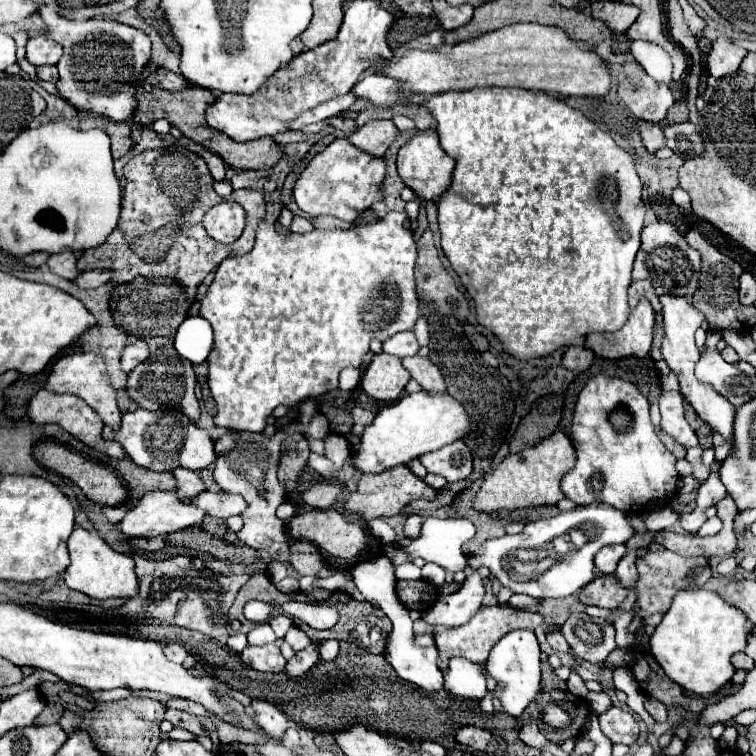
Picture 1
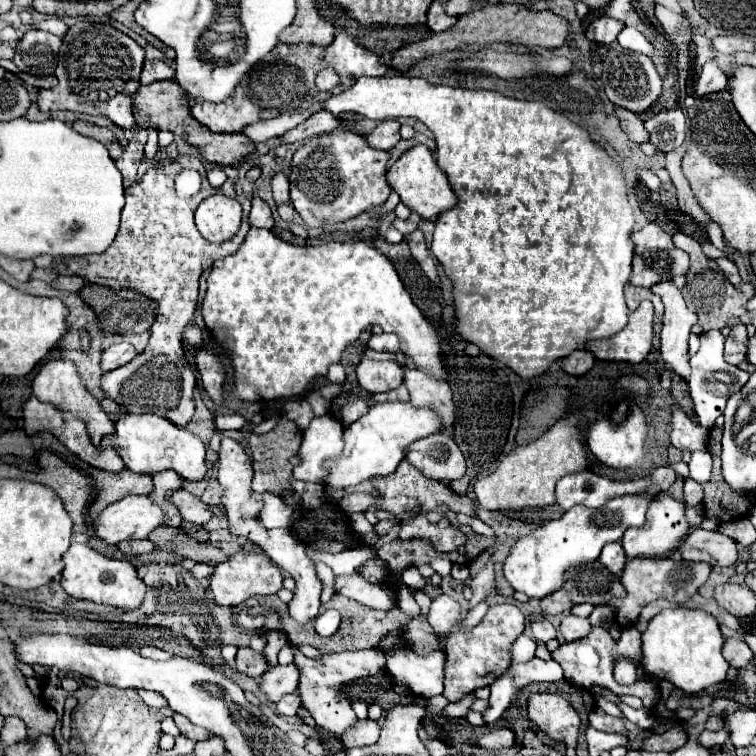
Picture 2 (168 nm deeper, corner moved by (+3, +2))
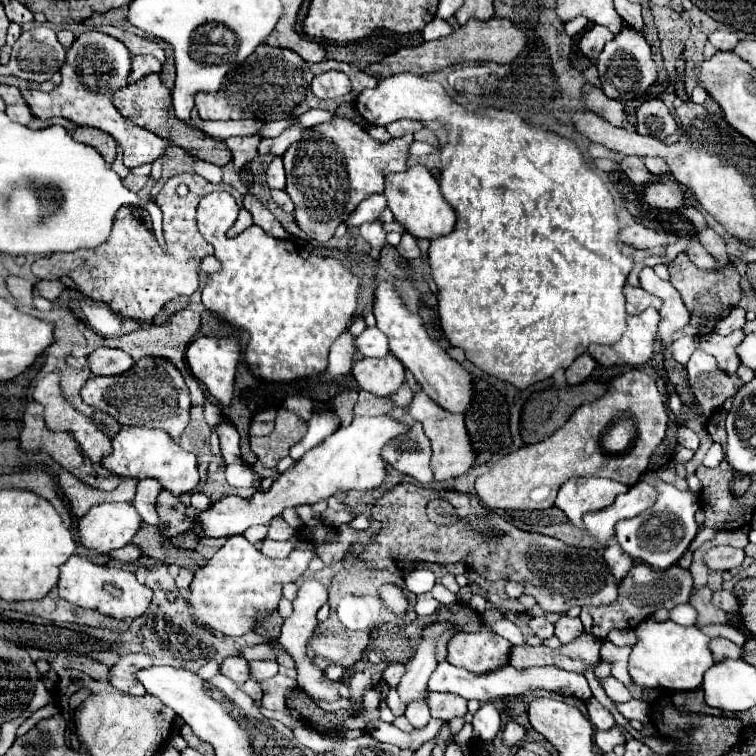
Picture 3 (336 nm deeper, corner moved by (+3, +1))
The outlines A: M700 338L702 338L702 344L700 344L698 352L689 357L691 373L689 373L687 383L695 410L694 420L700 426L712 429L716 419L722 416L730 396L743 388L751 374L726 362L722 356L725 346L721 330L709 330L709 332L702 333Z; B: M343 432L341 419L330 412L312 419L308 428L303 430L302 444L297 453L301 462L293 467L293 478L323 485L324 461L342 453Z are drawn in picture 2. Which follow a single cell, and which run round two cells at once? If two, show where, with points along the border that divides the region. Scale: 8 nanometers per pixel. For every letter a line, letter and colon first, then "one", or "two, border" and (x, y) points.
A: one
B: one

